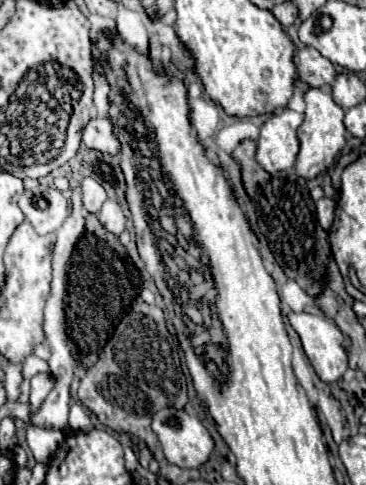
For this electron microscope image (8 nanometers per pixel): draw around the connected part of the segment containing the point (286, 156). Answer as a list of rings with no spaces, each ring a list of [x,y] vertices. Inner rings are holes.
[[[285,109],[273,113],[261,127],[257,141],[257,163],[267,171],[283,171],[295,165],[299,153],[297,129],[303,123],[303,113]]]

